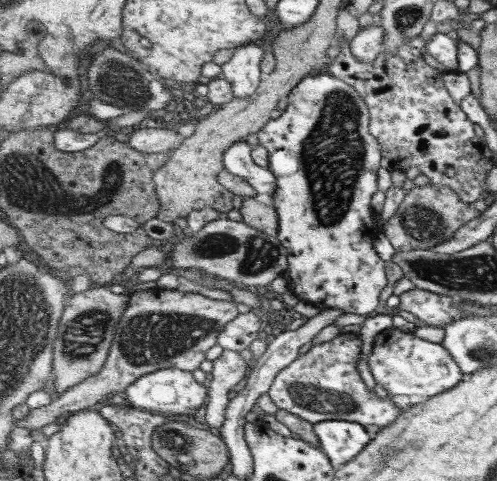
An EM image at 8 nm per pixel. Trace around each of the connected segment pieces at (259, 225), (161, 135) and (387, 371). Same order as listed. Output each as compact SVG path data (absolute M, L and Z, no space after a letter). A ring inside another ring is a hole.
M247 197L244 198L240 211L244 216L243 221L249 226L273 237L278 236L280 218L273 206L263 206L254 197Z
M162 128L135 129L129 140L131 147L146 153L173 152L173 148L179 144L179 133L176 129Z
M393 327L381 331L372 341L371 350L365 356L367 370L374 382L392 396L434 397L452 389L461 381L462 373L447 350L439 343L431 343Z

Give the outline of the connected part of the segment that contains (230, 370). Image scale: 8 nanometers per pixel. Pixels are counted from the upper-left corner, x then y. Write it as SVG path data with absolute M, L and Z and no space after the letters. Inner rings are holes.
M223 350L221 356L213 362L212 379L209 384L205 421L211 430L223 427L225 412L229 405L229 392L249 374L249 364L237 351Z

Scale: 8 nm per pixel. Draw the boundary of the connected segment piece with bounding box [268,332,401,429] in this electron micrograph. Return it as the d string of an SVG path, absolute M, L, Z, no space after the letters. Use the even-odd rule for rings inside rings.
M342 333L333 340L311 346L304 354L283 368L273 381L268 394L282 410L299 416L306 424L329 419L345 419L360 426L375 425L379 429L394 422L401 409L396 408L390 399L380 400L370 392L356 369L361 352L361 339L355 333Z

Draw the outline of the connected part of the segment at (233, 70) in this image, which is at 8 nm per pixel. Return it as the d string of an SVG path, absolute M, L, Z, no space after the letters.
M255 42L234 50L232 58L221 66L221 79L227 79L233 88L234 96L253 96L262 80L262 63L266 53Z

